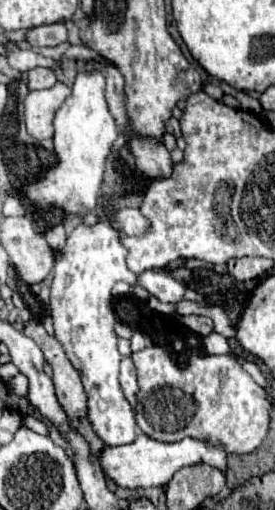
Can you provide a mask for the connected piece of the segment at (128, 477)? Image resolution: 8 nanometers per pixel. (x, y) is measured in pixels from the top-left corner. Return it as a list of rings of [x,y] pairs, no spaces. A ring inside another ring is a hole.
[[[140,433],[132,443],[128,445],[120,445],[120,447],[102,447],[100,455],[98,455],[98,463],[104,471],[104,475],[108,479],[112,479],[118,487],[122,489],[138,489],[138,487],[156,487],[156,485],[166,485],[170,481],[170,477],[180,471],[186,465],[196,465],[200,463],[208,463],[212,467],[218,469],[226,469],[226,453],[220,447],[210,447],[204,441],[196,441],[196,439],[182,439],[180,443],[160,443],[156,439],[150,439],[148,435]]]

